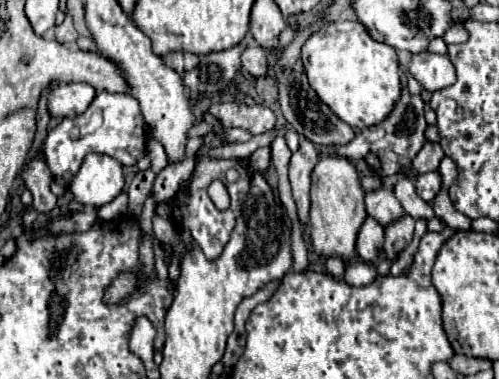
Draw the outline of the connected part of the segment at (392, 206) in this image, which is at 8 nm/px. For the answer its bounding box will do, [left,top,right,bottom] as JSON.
[364,168,406,228]

